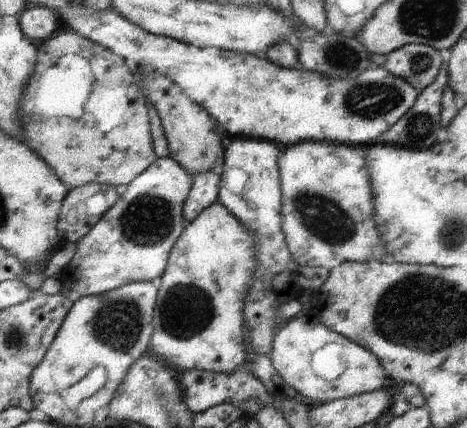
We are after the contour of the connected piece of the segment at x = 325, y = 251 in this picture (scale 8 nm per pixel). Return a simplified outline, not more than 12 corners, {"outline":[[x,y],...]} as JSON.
{"outline":[[282,146],[282,232],[299,267],[394,263],[363,149]]}

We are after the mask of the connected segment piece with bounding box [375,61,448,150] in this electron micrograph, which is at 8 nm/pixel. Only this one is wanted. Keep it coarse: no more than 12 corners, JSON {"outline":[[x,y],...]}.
{"outline":[[444,61],[436,80],[375,143],[426,150],[444,142],[440,104]]}

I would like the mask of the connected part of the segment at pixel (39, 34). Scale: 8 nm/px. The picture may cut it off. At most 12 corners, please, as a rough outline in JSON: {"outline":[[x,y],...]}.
{"outline":[[33,5],[19,15],[20,28],[31,40],[48,40],[59,16]]}

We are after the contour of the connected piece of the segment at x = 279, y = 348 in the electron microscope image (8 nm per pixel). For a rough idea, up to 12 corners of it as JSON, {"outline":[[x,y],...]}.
{"outline":[[301,312],[267,356],[322,404],[380,390],[370,350]]}

